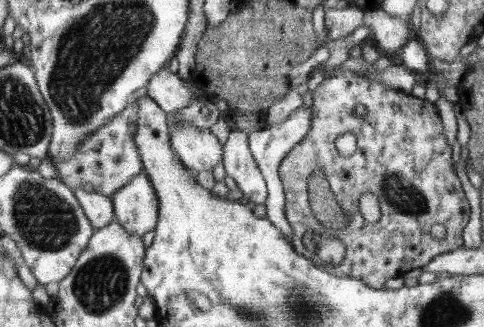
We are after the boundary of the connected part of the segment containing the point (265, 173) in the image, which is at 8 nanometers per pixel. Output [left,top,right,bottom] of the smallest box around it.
[248,105,312,241]

